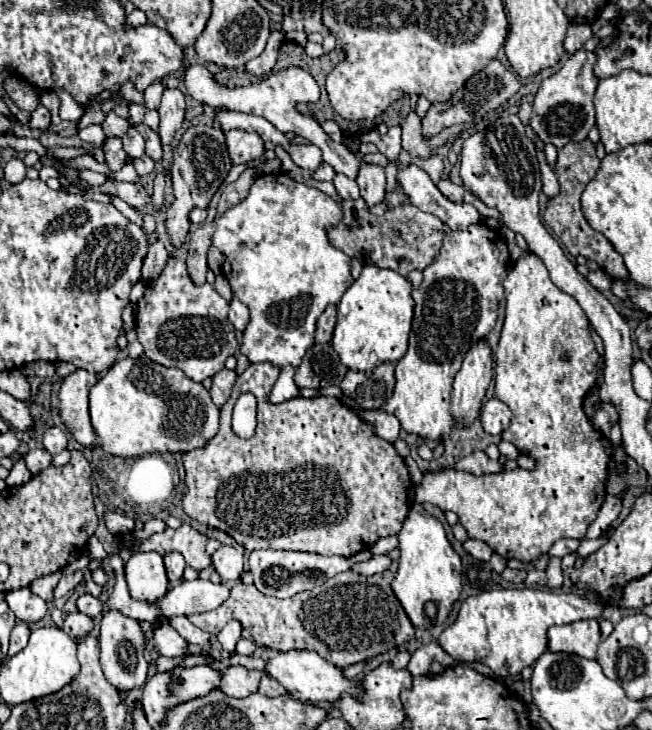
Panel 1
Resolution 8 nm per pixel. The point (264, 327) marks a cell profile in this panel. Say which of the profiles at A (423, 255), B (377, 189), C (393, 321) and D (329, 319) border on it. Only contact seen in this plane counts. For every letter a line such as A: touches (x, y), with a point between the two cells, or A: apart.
A: touches (333, 226)
B: apart
C: touches (345, 291)
D: touches (317, 320)

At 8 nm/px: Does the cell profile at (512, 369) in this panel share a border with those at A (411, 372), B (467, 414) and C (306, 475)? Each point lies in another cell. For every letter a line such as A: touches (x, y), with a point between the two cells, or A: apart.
A: touches (504, 279)
B: touches (493, 371)
C: touches (414, 493)

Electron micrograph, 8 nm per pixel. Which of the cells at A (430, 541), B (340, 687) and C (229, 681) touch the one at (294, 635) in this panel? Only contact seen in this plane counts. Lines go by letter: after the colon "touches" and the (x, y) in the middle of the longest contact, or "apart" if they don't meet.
A: touches (400, 603)
B: touches (313, 651)
C: apart

